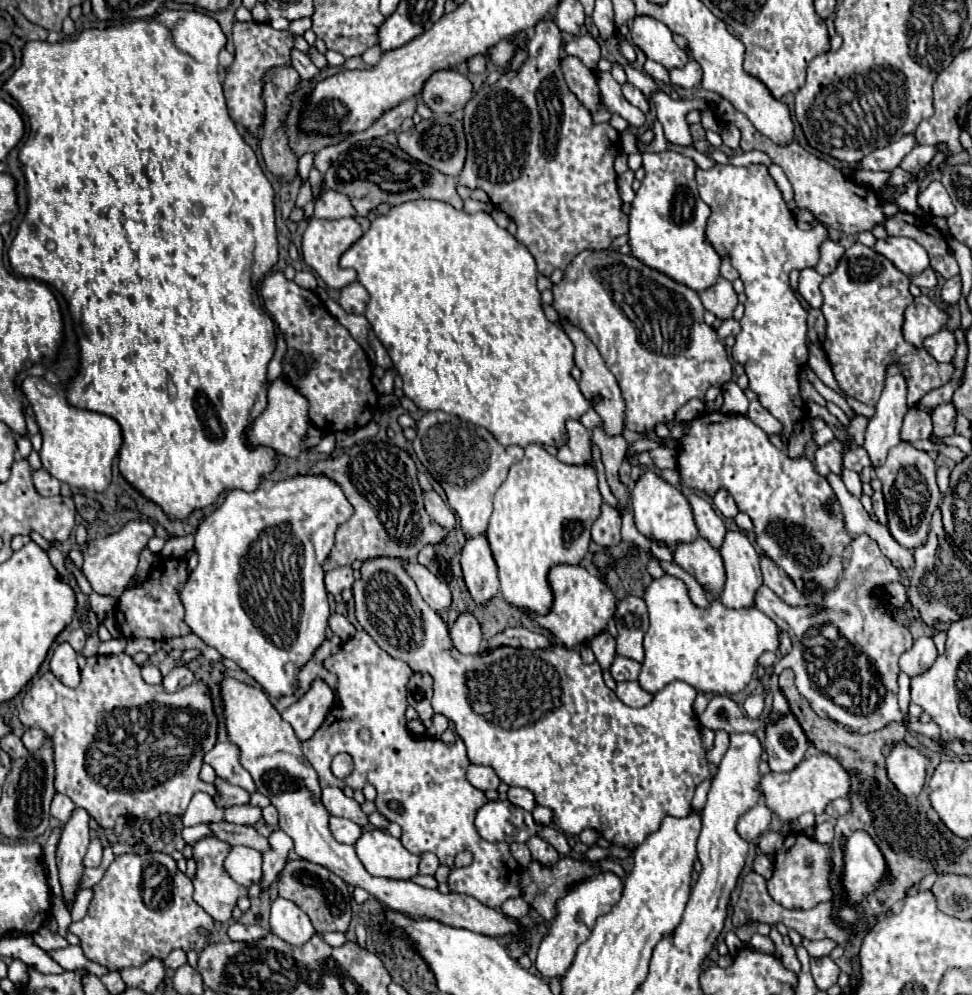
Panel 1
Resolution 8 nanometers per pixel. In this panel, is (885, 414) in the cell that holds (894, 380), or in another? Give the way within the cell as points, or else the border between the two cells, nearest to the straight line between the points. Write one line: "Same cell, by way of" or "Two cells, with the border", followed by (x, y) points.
Same cell, by way of (890, 397)

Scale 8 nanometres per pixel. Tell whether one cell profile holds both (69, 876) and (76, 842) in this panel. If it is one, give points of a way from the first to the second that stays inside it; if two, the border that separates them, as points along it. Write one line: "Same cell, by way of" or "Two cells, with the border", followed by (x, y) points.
Same cell, by way of (72, 854)

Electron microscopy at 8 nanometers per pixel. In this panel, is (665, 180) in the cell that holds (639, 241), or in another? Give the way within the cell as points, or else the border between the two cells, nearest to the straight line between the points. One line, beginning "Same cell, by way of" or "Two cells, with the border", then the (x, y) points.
Same cell, by way of (639, 236), (650, 210), (661, 199)

